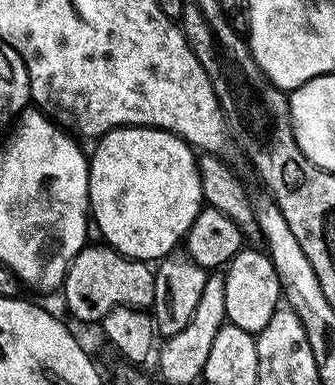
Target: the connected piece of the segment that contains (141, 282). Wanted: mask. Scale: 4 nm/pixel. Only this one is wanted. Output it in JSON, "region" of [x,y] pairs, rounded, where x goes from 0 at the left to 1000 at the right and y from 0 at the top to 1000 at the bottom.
{"region":[[[307,629],[266,631],[203,686],[203,706],[191,714],[185,740],[191,790],[203,797],[203,810],[221,829],[287,831],[287,836],[307,834],[310,821],[328,816],[328,805],[340,805],[352,795],[442,805],[451,803],[460,784],[463,719],[463,704],[433,678],[391,675],[385,665],[367,665],[361,655],[346,655]]]}

